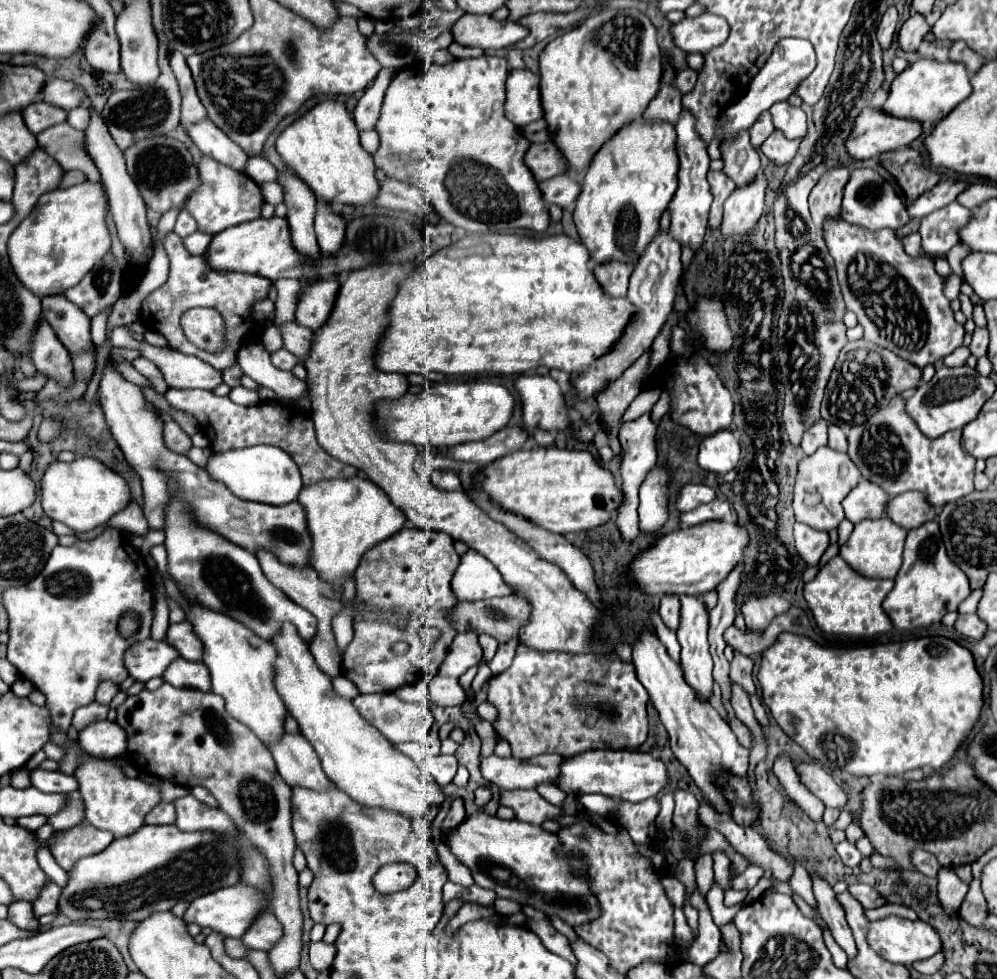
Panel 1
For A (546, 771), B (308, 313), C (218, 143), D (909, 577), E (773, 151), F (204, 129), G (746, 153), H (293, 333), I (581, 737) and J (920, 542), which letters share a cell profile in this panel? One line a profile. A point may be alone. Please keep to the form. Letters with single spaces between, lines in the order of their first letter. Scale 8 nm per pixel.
A
B
C F
D J
E
G
H
I

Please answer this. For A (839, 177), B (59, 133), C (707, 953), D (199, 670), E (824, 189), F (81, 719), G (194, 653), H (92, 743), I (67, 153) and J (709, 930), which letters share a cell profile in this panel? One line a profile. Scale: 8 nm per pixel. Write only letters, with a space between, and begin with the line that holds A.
A E
B I
C J
D
F
G
H

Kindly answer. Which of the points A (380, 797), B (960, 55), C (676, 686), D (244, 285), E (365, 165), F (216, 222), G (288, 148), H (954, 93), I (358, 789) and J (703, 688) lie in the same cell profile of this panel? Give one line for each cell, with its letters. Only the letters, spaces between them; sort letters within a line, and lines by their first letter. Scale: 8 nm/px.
A I
B
C
D
E G
F
H
J

